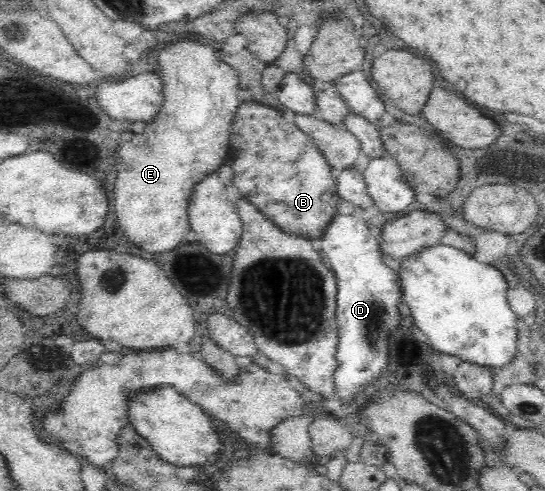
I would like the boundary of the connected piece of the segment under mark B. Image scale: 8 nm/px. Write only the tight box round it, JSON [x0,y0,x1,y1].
[228,97,338,239]

